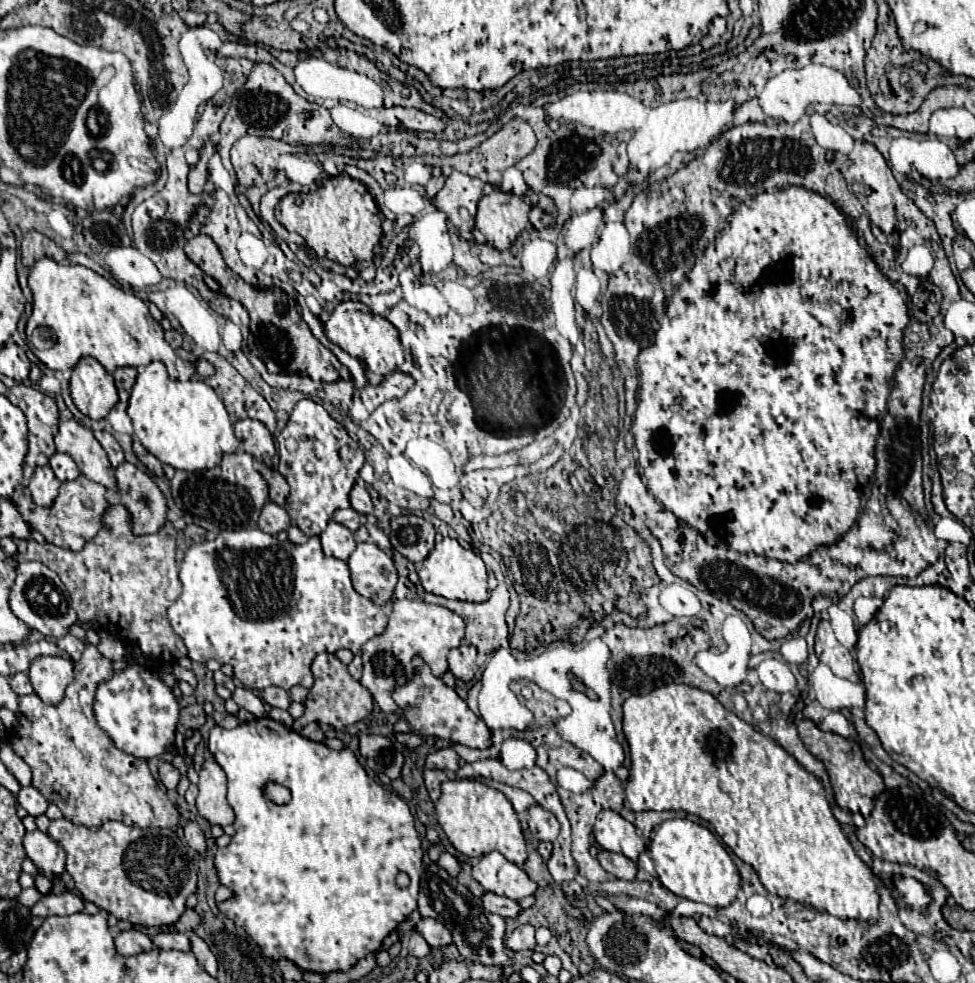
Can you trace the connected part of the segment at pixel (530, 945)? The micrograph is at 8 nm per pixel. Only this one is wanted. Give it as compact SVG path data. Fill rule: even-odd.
M520 925L512 931L512 935L506 939L506 947L512 951L528 951L536 947L534 939L534 927L532 925Z

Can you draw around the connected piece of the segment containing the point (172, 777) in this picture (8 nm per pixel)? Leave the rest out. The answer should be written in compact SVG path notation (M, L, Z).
M160 761L160 771L158 771L160 781L164 783L166 789L176 789L178 781L180 781L180 771L172 765L172 763L164 763Z

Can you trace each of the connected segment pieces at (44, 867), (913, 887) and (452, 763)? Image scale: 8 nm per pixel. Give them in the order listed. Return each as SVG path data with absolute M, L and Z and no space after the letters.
M32 831L24 835L24 849L26 855L32 859L32 863L38 867L40 873L46 877L62 875L64 873L64 849L48 837L48 833Z
M896 875L896 891L902 897L902 903L924 913L926 905L930 903L930 893L926 889L926 885L922 885L920 881L912 879L912 877L902 877Z
M444 747L440 751L434 751L426 757L426 767L436 767L436 769L450 769L458 771L460 767L460 757L452 747Z

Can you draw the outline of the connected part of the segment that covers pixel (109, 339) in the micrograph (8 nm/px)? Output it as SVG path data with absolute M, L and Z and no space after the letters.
M42 257L34 263L28 285L34 297L32 303L32 315L26 325L26 337L30 339L34 331L44 331L44 337L50 341L50 345L42 351L30 345L30 351L50 369L54 371L66 371L72 369L80 357L94 357L98 359L108 373L114 373L118 367L144 367L152 361L162 361L168 369L170 379L178 379L176 371L176 351L166 343L162 325L150 315L146 303L136 297L134 293L126 293L120 287L112 285L102 275L94 273L88 267L82 265L60 265L48 257Z

